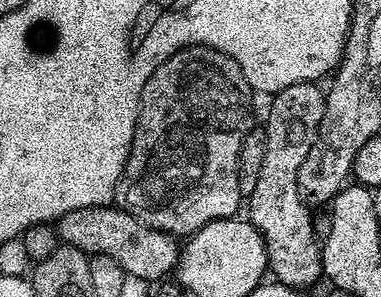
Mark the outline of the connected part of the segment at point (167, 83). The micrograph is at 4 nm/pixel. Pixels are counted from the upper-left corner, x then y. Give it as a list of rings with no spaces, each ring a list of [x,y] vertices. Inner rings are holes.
[[[194,44],[177,50],[169,59],[161,62],[161,66],[157,66],[157,70],[153,70],[153,78],[149,78],[149,82],[145,82],[145,90],[141,94],[139,117],[135,123],[135,137],[131,143],[131,153],[127,159],[123,177],[119,180],[119,189],[115,191],[118,207],[131,213],[132,216],[136,216],[145,226],[172,233],[179,238],[191,236],[194,232],[202,233],[215,220],[234,217],[238,213],[235,211],[238,210],[239,203],[241,203],[241,208],[245,200],[239,185],[239,155],[241,154],[241,142],[245,142],[245,138],[256,127],[255,99],[257,99],[256,93],[249,86],[245,74],[241,74],[241,66],[237,66],[237,62],[233,62],[233,58],[229,58],[229,54],[221,54],[221,50],[216,48],[210,48],[204,44]]]

